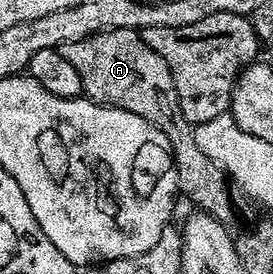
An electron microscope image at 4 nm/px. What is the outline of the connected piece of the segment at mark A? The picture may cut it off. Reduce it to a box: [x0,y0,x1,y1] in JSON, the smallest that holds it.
[60,29,237,227]

